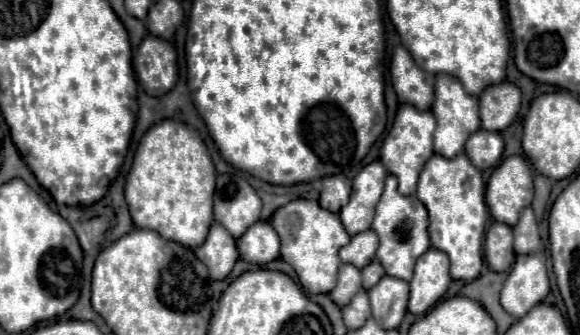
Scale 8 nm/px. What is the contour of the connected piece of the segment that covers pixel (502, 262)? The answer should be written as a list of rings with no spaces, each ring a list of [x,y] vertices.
[[[493,222],[489,226],[485,236],[485,260],[489,268],[495,272],[505,272],[511,268],[515,260],[511,226],[499,224],[499,222]]]

